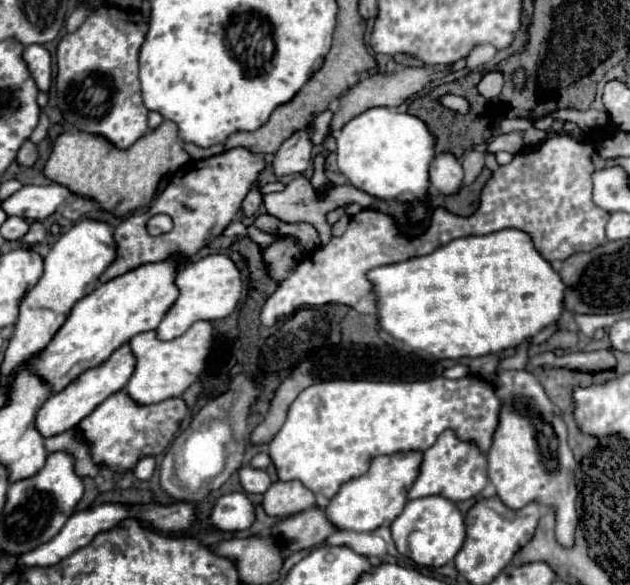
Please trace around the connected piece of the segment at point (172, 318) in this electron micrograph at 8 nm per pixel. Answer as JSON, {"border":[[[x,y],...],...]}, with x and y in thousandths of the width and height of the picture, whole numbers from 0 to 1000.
{"border":[[[329,436],[310,450],[300,450],[297,456],[284,460],[278,487],[284,494],[284,508],[246,562],[256,583],[290,573],[310,549],[341,549],[367,538],[383,508],[383,474],[373,450],[360,436]]]}

